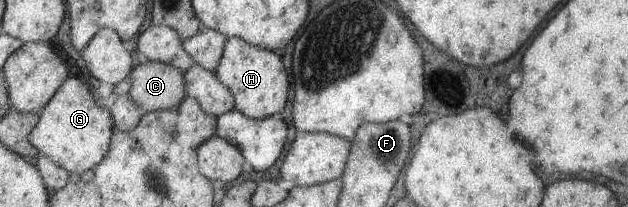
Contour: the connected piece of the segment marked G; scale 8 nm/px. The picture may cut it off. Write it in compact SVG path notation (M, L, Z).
M68 77L40 109L39 119L28 135L29 143L37 149L39 154L49 157L55 165L68 171L73 178L87 169L93 169L105 157L109 149L114 123L111 114L105 108L99 107L94 98L94 91L82 79Z

